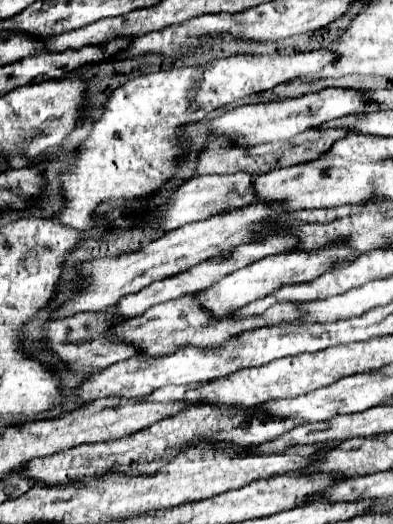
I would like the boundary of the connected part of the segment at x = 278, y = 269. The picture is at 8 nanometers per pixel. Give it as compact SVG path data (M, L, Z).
M348 247L318 249L314 253L286 253L286 255L282 253L282 255L272 255L272 257L260 259L258 263L252 263L250 267L238 269L236 273L228 275L226 279L214 283L214 287L208 287L206 291L198 291L198 295L194 295L194 297L198 299L198 303L210 315L226 315L226 313L232 313L232 311L244 307L250 301L256 301L260 297L266 297L268 293L274 293L282 285L312 281L318 275L330 271L332 265L344 263L344 261L352 261L352 259L356 259L356 253L352 249L348 249Z

